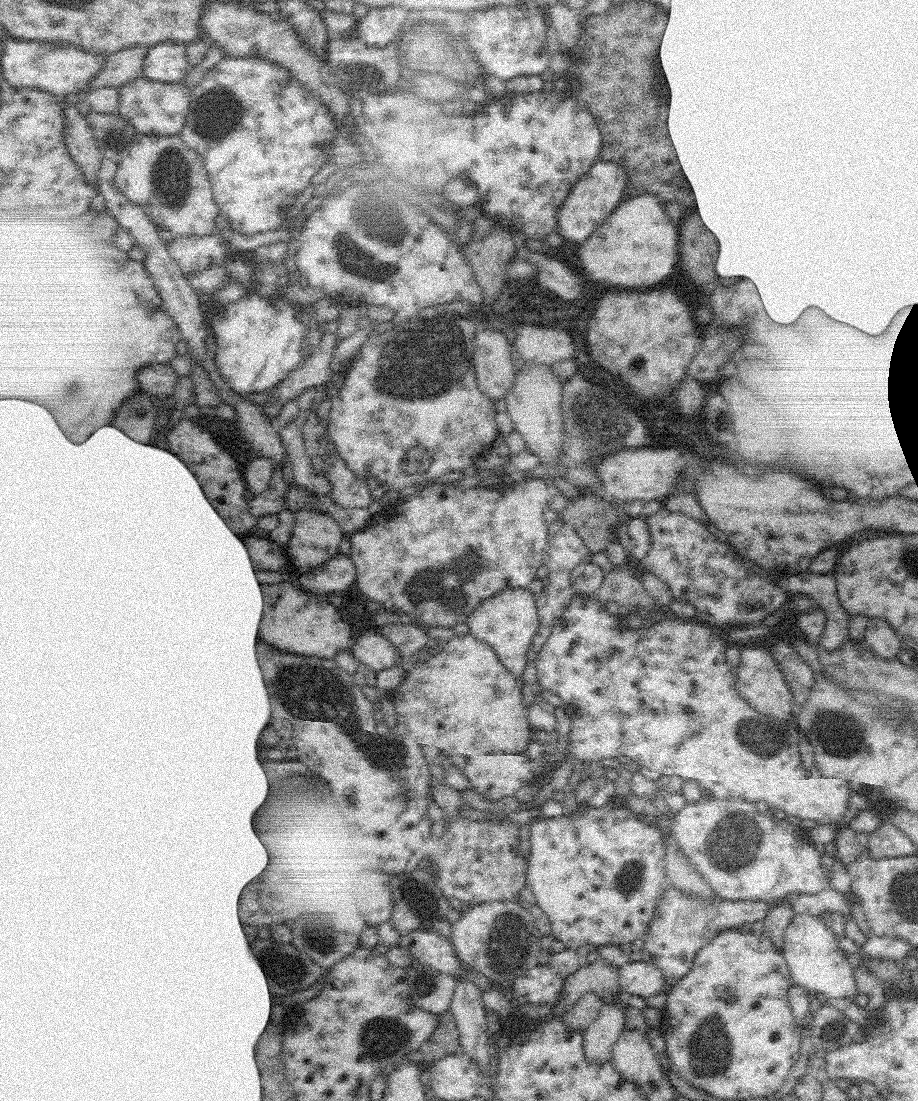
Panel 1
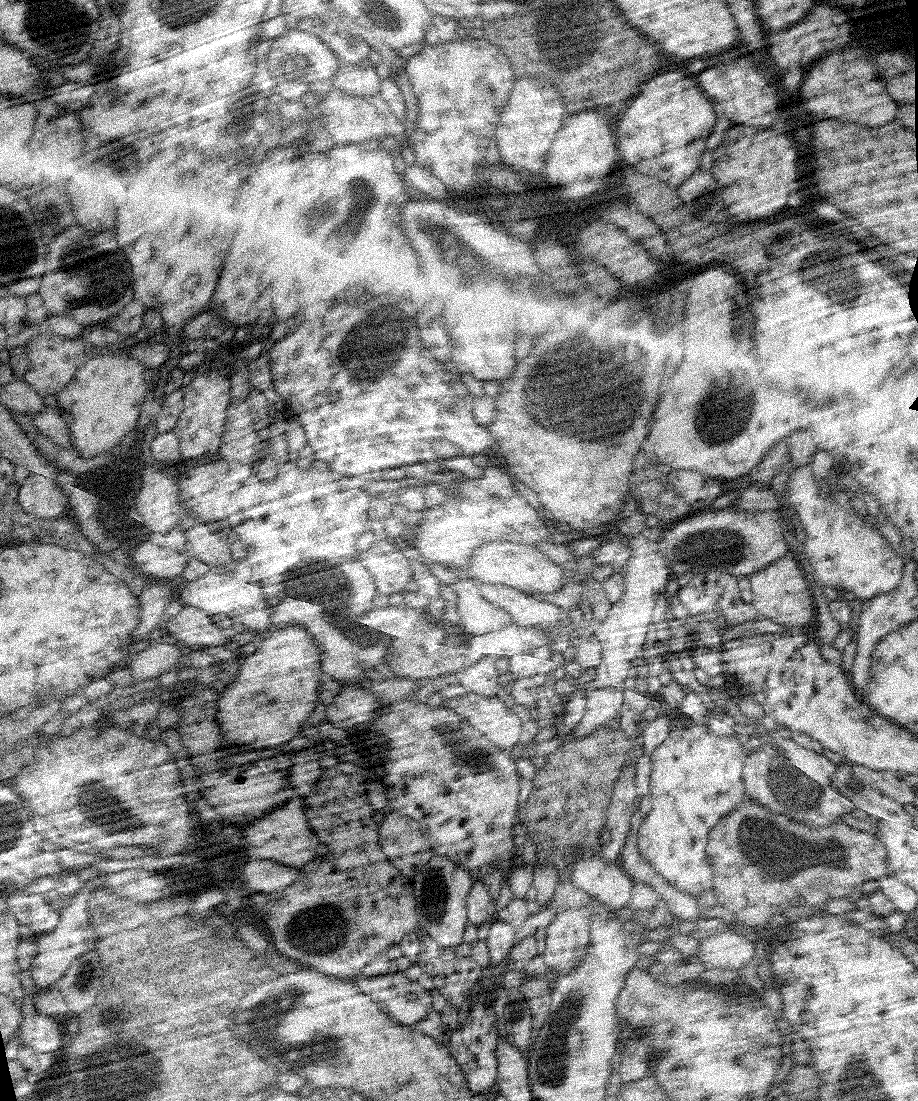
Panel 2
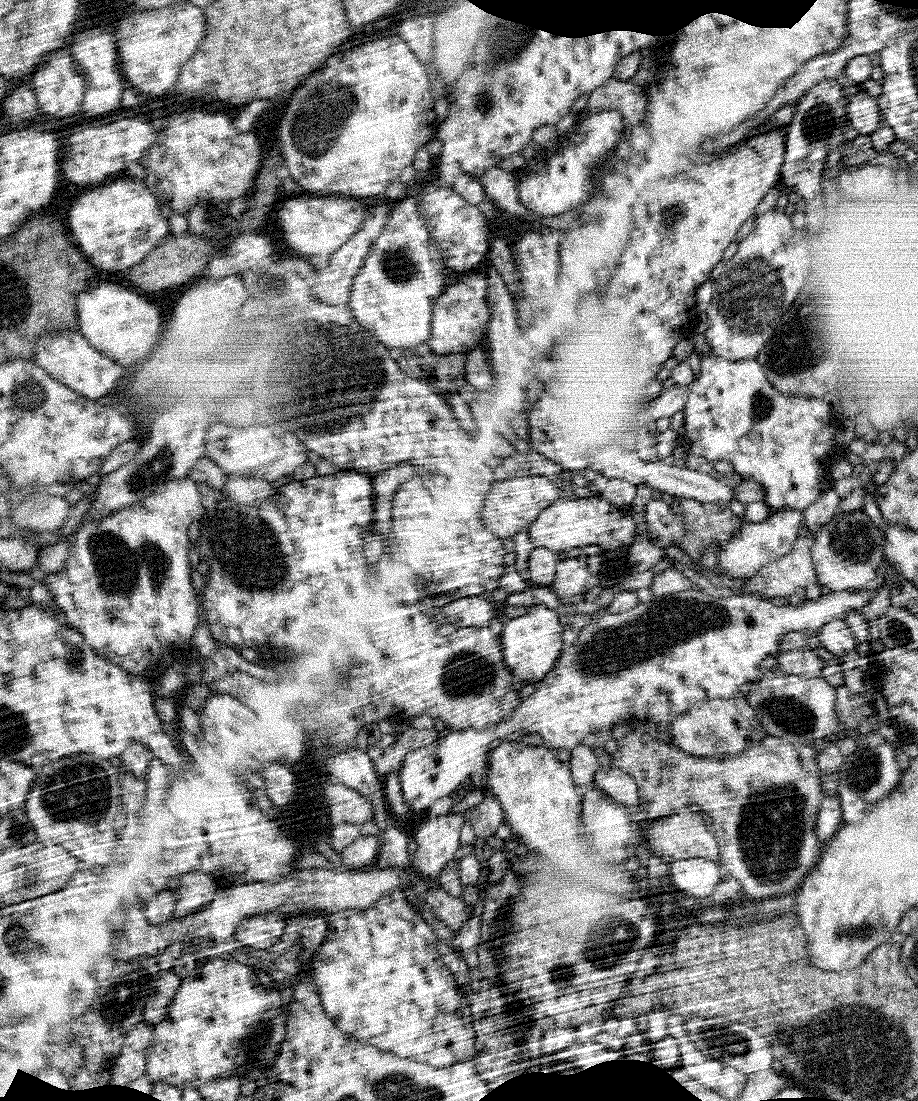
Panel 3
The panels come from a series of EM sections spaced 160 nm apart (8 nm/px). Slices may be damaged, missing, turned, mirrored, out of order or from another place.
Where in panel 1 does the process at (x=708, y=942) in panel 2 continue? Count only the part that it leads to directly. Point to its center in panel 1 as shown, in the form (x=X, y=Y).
(x=637, y=978)

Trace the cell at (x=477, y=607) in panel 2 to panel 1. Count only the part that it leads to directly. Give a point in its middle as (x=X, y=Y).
(x=409, y=639)

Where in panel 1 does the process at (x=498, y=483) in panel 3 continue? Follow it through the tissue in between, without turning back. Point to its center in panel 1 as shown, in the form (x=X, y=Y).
(x=509, y=622)

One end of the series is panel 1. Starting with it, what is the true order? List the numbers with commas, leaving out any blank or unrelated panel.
1, 3, 2

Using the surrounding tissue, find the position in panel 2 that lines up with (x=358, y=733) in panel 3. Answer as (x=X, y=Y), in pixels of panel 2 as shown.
(x=226, y=512)

